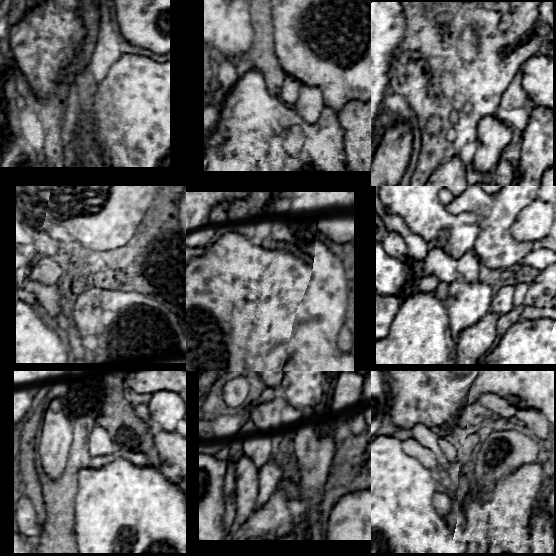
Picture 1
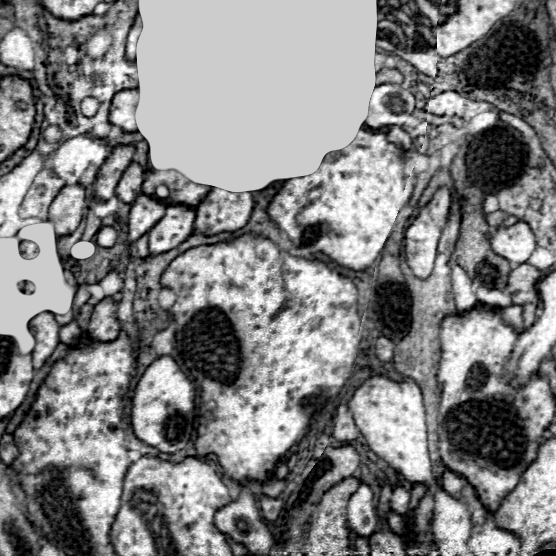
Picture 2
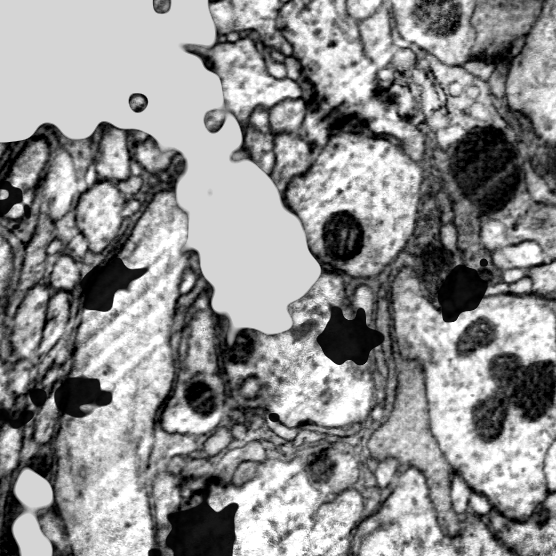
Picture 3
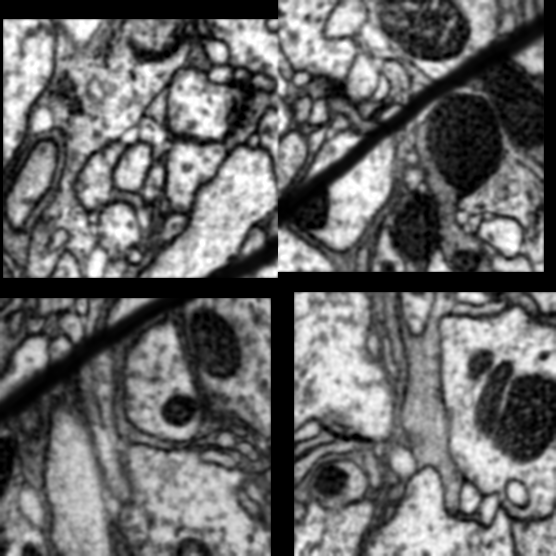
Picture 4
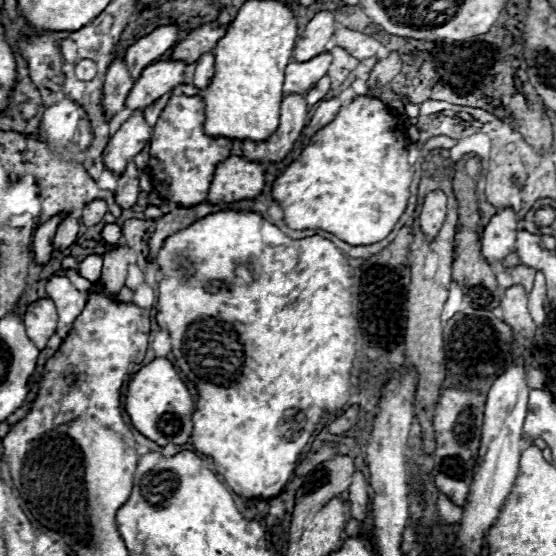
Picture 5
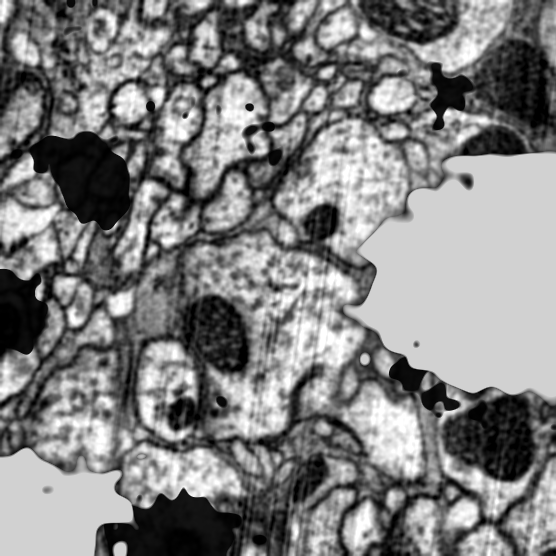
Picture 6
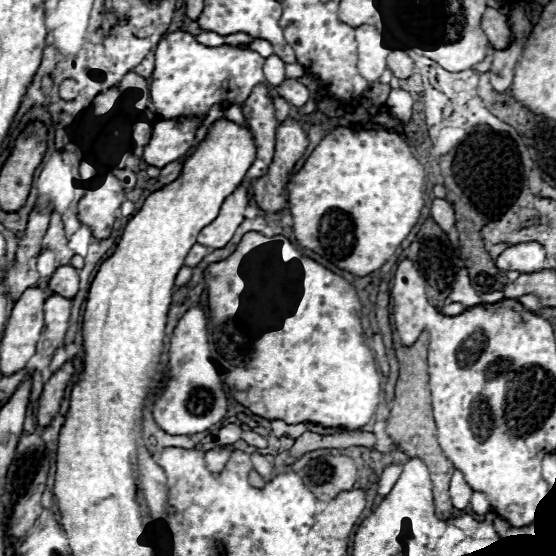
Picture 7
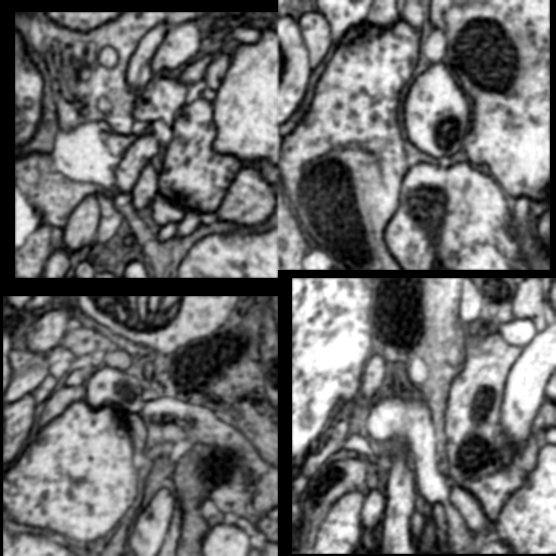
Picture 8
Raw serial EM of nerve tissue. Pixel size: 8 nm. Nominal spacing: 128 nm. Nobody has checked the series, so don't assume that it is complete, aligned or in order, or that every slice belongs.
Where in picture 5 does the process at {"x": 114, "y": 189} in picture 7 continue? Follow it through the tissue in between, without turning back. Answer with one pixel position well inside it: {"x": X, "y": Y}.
{"x": 127, "y": 144}

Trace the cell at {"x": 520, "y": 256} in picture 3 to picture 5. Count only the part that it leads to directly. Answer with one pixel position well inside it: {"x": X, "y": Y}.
{"x": 499, "y": 239}

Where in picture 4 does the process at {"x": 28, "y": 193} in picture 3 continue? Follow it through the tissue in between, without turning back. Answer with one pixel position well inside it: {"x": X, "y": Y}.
{"x": 36, "y": 175}

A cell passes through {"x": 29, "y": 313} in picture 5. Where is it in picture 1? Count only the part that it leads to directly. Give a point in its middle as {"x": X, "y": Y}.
{"x": 246, "y": 492}

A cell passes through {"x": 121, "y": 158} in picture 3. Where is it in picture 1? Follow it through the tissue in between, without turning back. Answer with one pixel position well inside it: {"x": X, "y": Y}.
{"x": 493, "y": 136}

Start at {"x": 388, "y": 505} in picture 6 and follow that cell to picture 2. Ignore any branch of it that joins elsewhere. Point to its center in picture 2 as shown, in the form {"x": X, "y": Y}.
{"x": 400, "y": 499}

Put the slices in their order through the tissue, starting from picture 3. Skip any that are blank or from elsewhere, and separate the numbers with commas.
3, 7, 4, 1, 6, 2, 8, 5

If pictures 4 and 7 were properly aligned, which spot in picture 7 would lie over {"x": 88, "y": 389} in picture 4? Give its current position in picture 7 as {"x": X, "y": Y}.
{"x": 110, "y": 393}

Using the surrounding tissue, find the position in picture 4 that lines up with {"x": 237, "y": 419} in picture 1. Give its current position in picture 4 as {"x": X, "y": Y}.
{"x": 52, "y": 256}

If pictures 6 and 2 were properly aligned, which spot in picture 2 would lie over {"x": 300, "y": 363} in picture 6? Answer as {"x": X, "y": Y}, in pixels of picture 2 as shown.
{"x": 297, "y": 374}

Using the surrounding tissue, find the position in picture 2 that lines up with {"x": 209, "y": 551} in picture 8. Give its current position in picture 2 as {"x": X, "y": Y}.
{"x": 488, "y": 245}

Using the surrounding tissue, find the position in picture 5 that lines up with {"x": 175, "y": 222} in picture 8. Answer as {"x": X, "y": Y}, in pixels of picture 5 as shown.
{"x": 160, "y": 211}

